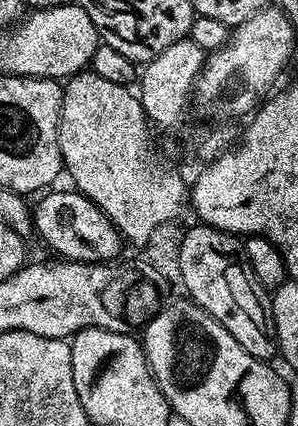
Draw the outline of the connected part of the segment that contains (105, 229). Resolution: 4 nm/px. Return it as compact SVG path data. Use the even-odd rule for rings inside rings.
M46 191L40 197L42 200L38 202L37 208L35 204L32 209L33 227L36 235L41 235L42 242L51 251L58 252L58 257L66 260L76 260L83 264L116 261L123 245L123 237L117 227L80 192L53 191Z

